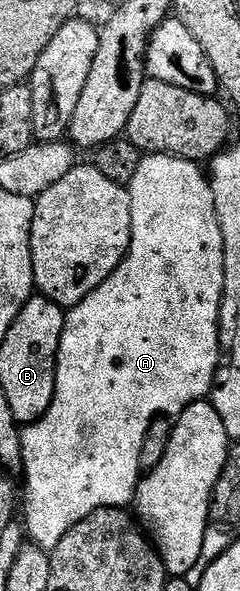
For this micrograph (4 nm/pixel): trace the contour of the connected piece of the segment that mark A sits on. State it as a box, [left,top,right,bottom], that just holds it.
[21,152,224,550]

